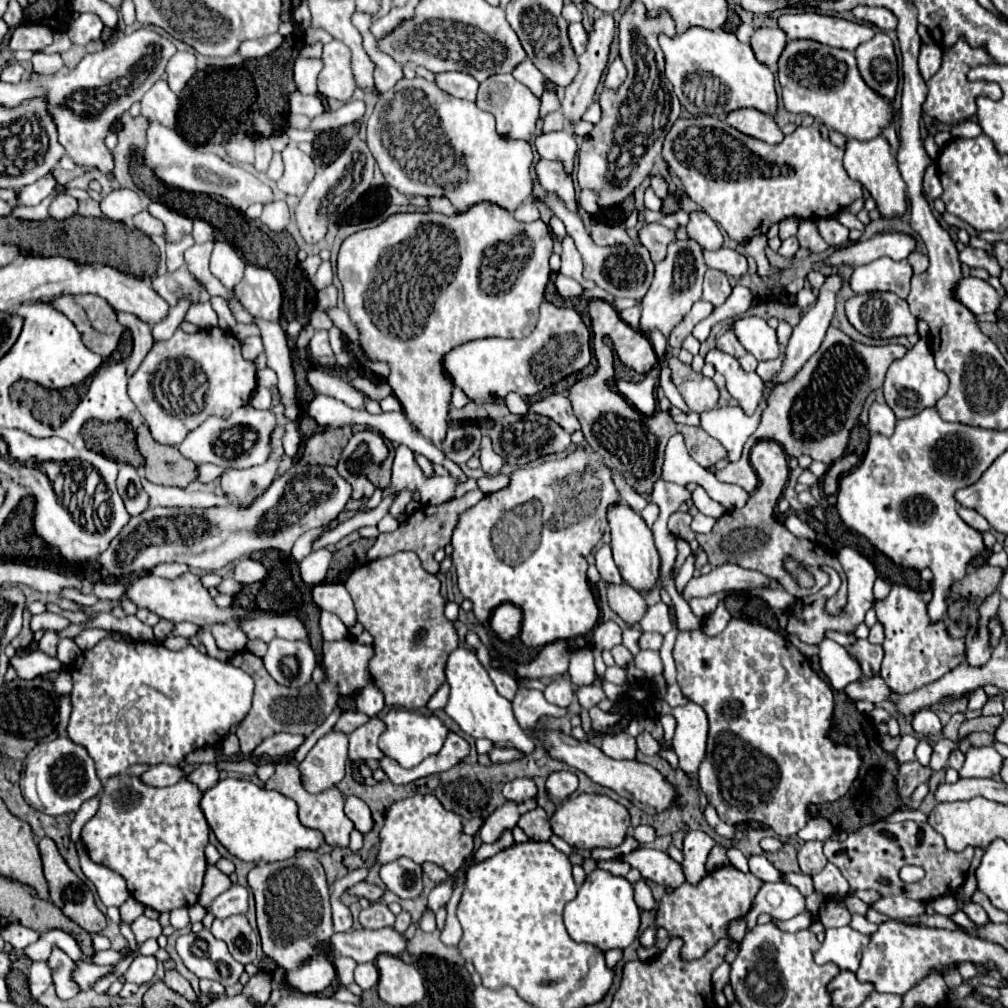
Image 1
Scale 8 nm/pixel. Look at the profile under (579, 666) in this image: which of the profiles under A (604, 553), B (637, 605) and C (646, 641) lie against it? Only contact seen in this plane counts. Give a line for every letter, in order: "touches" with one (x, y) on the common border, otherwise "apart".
A: apart
B: apart
C: apart

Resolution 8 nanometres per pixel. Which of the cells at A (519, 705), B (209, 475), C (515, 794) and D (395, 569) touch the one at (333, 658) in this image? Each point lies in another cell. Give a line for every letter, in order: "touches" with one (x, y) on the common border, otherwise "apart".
A: apart
B: apart
C: apart
D: touches (368, 665)

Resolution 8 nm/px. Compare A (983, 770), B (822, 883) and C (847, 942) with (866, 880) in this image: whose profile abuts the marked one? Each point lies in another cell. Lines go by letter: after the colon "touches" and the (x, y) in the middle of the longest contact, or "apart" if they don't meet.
A: apart
B: touches (841, 874)
C: apart

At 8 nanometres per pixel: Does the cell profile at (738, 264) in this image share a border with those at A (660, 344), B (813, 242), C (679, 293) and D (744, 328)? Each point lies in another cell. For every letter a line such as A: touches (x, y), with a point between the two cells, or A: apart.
A: apart
B: apart
C: touches (704, 259)
D: apart

